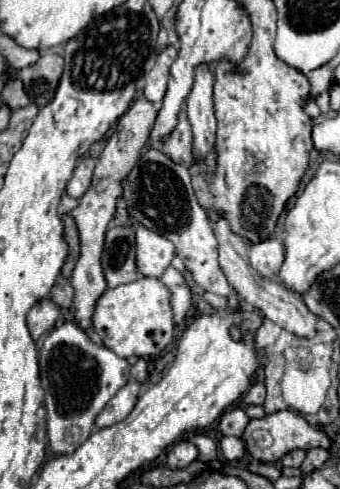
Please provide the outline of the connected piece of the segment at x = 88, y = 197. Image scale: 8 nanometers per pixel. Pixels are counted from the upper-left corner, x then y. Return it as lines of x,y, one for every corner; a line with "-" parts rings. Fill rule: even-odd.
144,97
136,99
130,105
130,109
118,121
116,135
106,143
102,155
98,157
90,189
80,197
78,207
72,211
72,217
80,231
80,259
76,261
70,283
74,287
74,319
78,321
78,325
84,331
88,331
92,327
92,309
96,309
96,301
100,299
100,293
104,293
104,289
108,289
108,283
104,281
102,263
100,263
102,249
104,249
104,237
106,237
108,225
116,213
116,203
120,199
120,189
122,189
124,177
128,177
128,173
132,171
132,165
136,165
136,161
148,141
148,133
154,125
156,113
158,113
156,107

